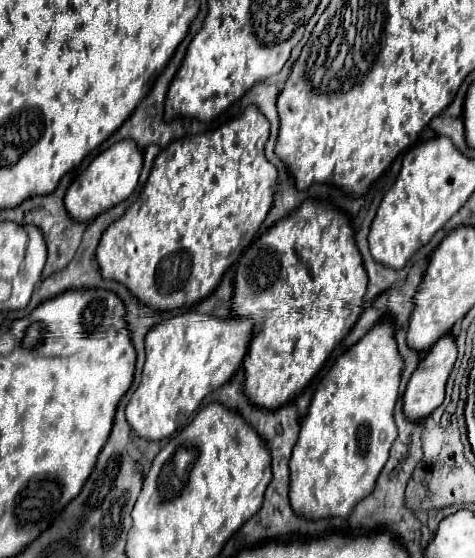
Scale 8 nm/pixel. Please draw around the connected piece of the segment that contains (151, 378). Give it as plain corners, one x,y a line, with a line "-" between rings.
204,313
176,315
152,327
146,335
142,381
126,407
126,421
132,431
150,441
170,437
180,427
182,417
190,417
208,393
230,381
238,371
252,329
254,323
250,319
216,319

